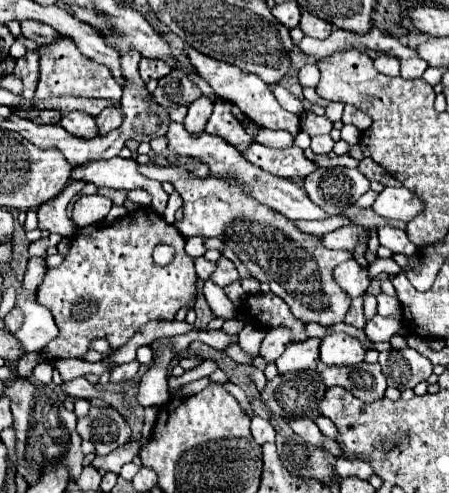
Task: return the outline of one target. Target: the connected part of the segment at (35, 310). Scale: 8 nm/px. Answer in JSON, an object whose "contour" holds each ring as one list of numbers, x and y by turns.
{"contour":[[23,289,16,297,16,304,24,310,24,324,16,332,16,338,26,352,40,352,52,338,58,336,58,326,50,310,37,301,26,298]]}

